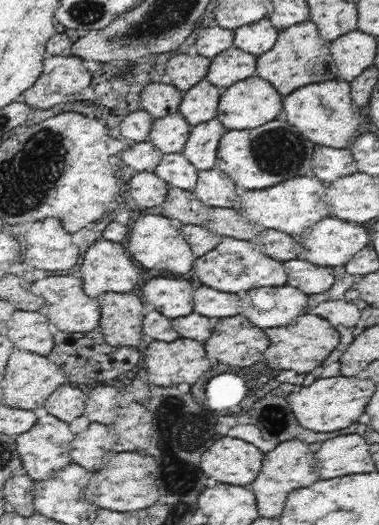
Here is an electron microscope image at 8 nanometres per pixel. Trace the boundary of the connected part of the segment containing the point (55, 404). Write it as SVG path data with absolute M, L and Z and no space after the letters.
M64 384L47 398L41 413L70 424L75 418L85 415L87 395L84 387Z

